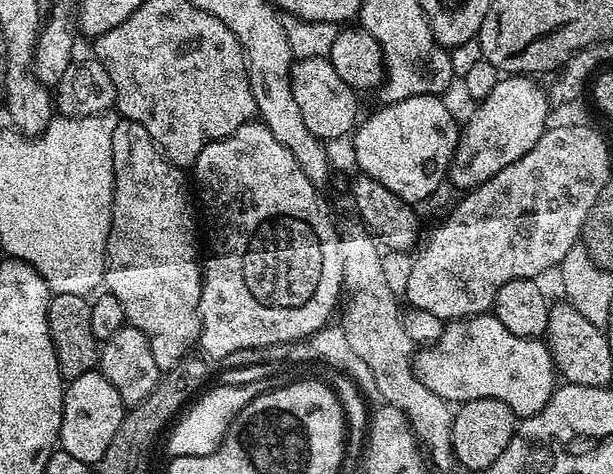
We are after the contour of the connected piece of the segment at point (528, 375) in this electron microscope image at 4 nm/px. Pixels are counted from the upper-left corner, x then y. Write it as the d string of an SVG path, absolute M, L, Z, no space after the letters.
M491 313L446 322L442 336L416 352L415 370L431 393L450 404L494 399L506 403L518 417L539 413L552 397L559 379L548 342L520 339Z

